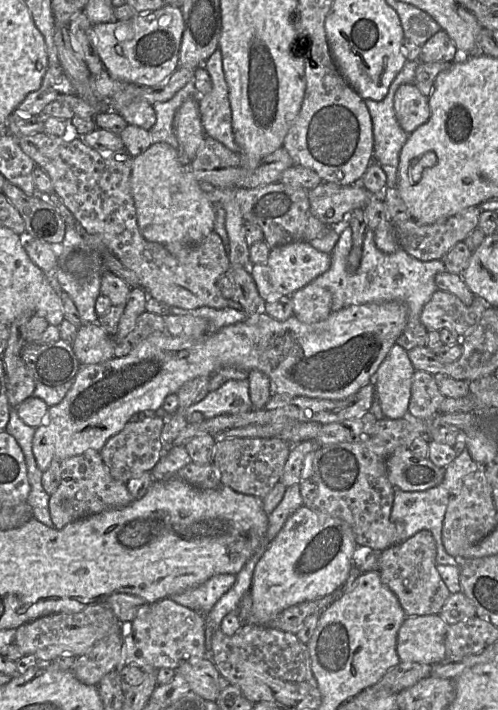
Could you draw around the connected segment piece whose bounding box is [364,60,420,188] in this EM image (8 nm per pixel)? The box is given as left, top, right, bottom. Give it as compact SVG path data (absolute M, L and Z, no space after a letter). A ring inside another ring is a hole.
M407 60L402 70L390 85L389 92L383 100L376 101L370 98L364 100L370 112L373 125L374 161L384 170L387 177L386 186L388 188L397 188L400 152L409 135L401 128L397 120L394 106L395 93L400 85L415 82L416 69L419 62L420 60Z

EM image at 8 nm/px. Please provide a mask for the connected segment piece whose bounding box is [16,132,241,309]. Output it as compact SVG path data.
M44 132L16 138L35 165L39 165L49 174L54 192L77 222L87 233L98 236L108 250L127 269L135 273L140 288L148 297L155 298L169 307L224 309L232 306L241 309L238 303L225 299L217 286L218 279L227 273L230 261L222 239L214 231L192 245L184 258L174 256L160 243L149 242L143 238L130 193L133 157L126 148L102 153L84 144L80 138L65 140Z

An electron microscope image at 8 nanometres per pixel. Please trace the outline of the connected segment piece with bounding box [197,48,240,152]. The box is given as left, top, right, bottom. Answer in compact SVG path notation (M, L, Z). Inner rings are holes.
M217 48L200 67L206 68L212 81L211 91L197 97L205 133L228 149L240 152L232 129L232 112L223 71L221 50Z

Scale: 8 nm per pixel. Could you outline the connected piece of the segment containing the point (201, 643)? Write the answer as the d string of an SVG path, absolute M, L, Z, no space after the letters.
M164 598L141 607L130 623L122 623L125 662L144 671L160 668L177 669L190 659L207 656L205 642L206 616Z

